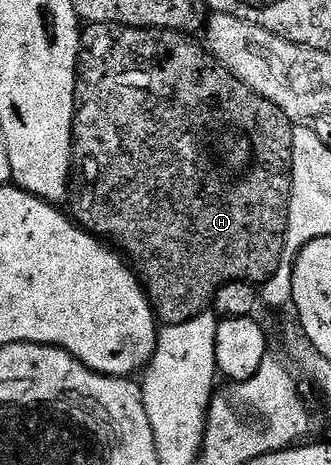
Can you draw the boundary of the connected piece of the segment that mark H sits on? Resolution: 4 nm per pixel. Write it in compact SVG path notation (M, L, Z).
M91 24L83 27L80 36L80 56L76 64L76 114L72 118L72 165L74 167L74 192L80 195L80 202L70 202L70 206L80 206L80 211L74 214L74 218L84 218L81 227L89 234L95 234L97 238L112 246L124 246L136 263L131 267L136 271L140 284L148 293L152 302L152 309L156 311L157 319L164 326L173 326L194 320L199 314L205 313L211 307L218 288L222 288L231 282L250 282L263 284L270 276L276 274L280 267L280 261L284 255L284 235L288 231L288 205L292 195L292 131L294 123L270 100L258 96L250 88L246 88L235 78L220 62L217 62L203 45L195 46L191 37L185 36L175 30L158 30L155 28L137 28L134 26L94 26Z

